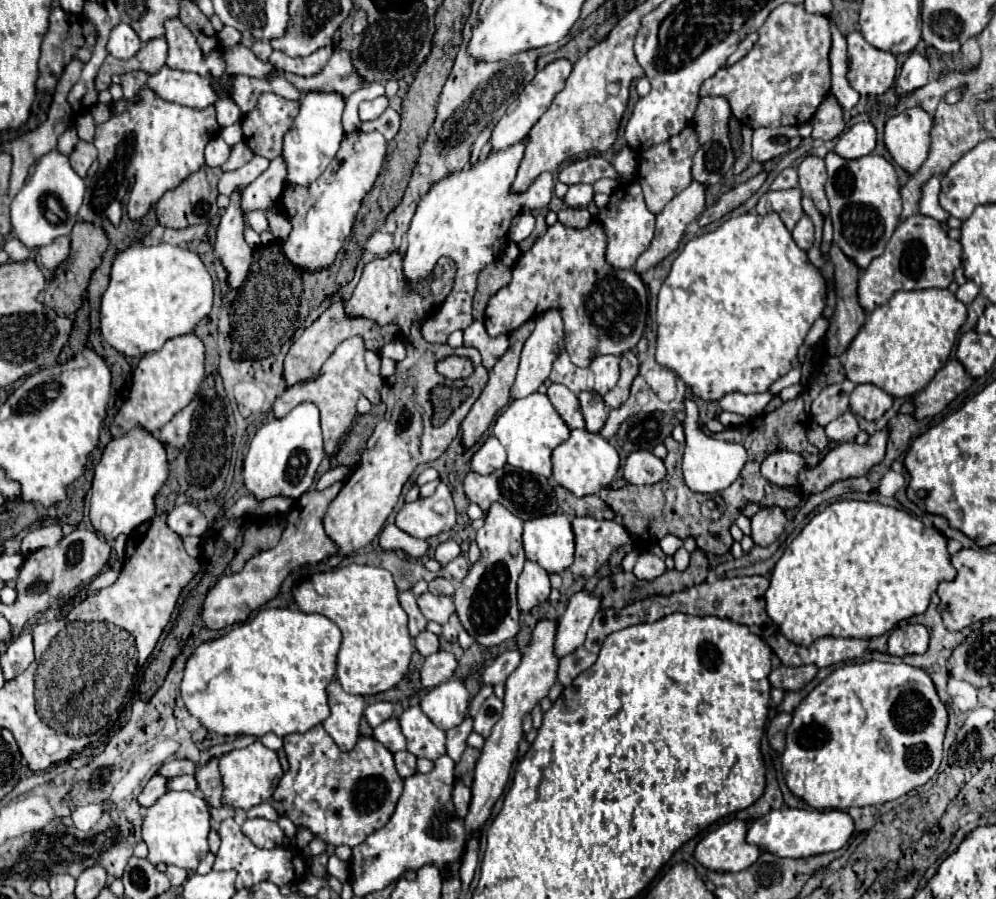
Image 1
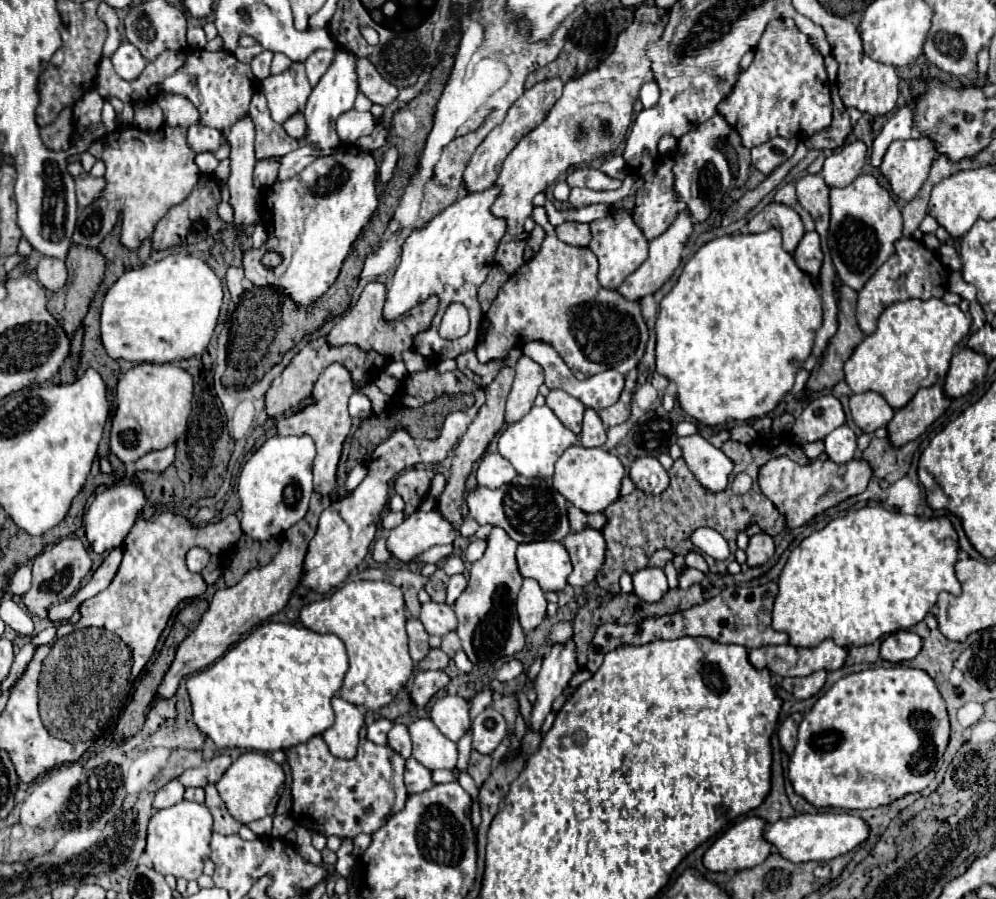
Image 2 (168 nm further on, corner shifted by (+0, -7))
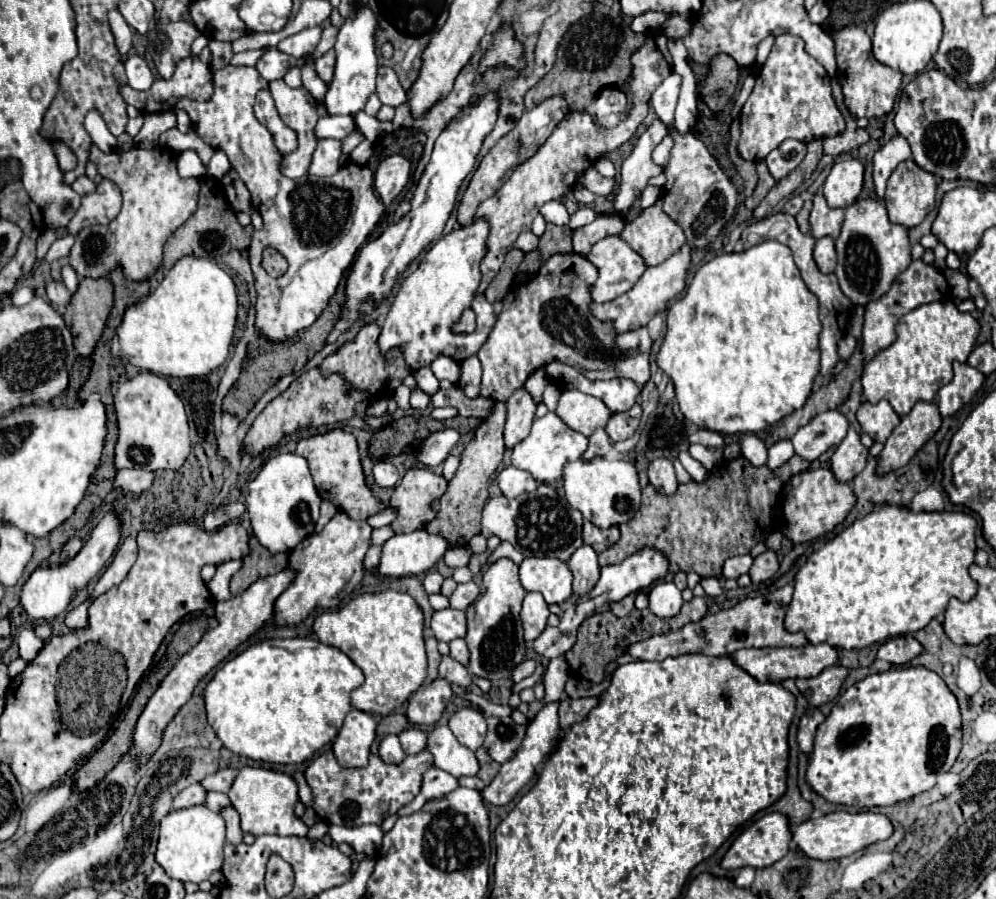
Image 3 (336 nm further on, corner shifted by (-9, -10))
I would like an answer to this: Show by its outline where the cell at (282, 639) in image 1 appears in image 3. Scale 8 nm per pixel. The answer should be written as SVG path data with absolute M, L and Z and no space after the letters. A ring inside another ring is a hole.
M287 638L287 640L267 640L267 642L259 642L249 646L243 654L239 654L237 658L229 660L221 670L217 670L217 674L213 676L213 680L207 684L205 688L205 708L207 708L207 720L213 726L213 730L217 732L219 740L225 744L225 748L229 748L231 752L239 754L239 756L247 756L251 760L257 762L269 762L269 764L301 764L311 760L323 746L327 746L329 742L335 740L337 732L341 730L343 718L345 714L351 710L351 700L349 694L359 688L365 682L363 672L337 648L327 646L315 638Z

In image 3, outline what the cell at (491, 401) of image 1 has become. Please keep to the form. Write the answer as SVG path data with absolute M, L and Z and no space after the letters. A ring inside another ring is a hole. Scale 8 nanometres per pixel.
M497 402L493 414L481 422L481 426L475 430L473 440L467 444L467 448L461 454L461 464L455 472L455 476L449 480L447 492L441 496L441 512L447 518L437 518L433 524L427 524L425 530L437 536L443 536L453 548L455 546L467 546L469 540L481 532L481 512L489 498L489 480L497 472L505 444L503 444L503 426L505 426L505 404Z

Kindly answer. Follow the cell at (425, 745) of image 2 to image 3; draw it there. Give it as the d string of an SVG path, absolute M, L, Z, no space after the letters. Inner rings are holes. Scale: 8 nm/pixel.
M437 726L429 734L427 748L435 756L435 766L453 774L455 778L475 776L479 772L475 752L459 744L447 726Z

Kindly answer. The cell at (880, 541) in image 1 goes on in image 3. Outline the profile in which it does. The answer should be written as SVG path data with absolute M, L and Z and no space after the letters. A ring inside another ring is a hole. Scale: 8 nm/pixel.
M883 504L881 508L869 512L867 516L857 518L839 536L835 536L825 546L821 546L817 552L813 552L809 556L809 560L801 566L801 570L795 576L795 594L793 594L793 600L791 600L789 610L787 610L787 616L785 616L785 628L789 632L803 632L811 644L827 642L829 646L839 648L839 650L865 648L865 646L871 646L875 642L883 642L887 638L903 636L903 634L917 632L917 630L925 628L935 616L939 616L939 614L945 612L949 598L955 596L961 602L967 602L967 600L971 600L975 596L977 582L969 576L969 566L973 564L975 550L977 550L977 546L975 546L975 528L977 528L975 518L971 514L965 514L965 512L913 512L913 510L909 510L905 506Z

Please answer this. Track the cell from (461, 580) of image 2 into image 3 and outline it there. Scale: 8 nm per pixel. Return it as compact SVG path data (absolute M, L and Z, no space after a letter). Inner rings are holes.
M467 582L467 584L459 584L455 588L455 592L451 594L451 606L455 610L467 610L467 606L479 596L479 586L475 582Z

